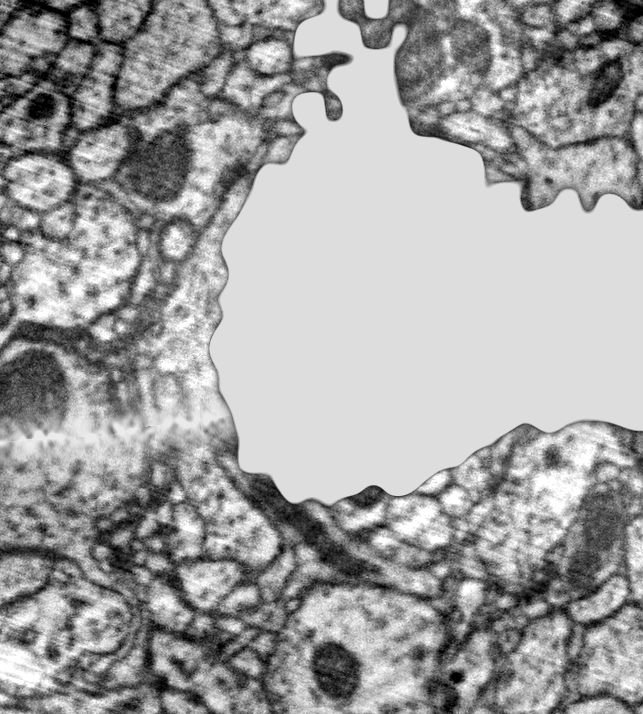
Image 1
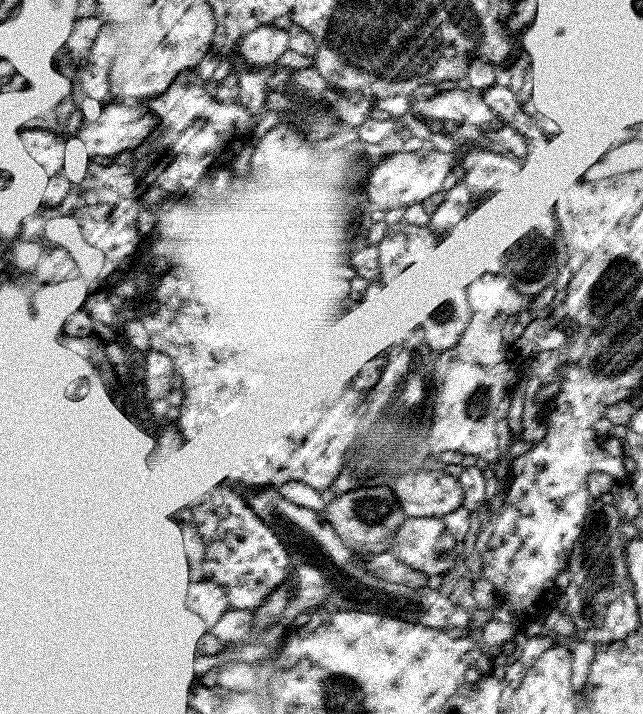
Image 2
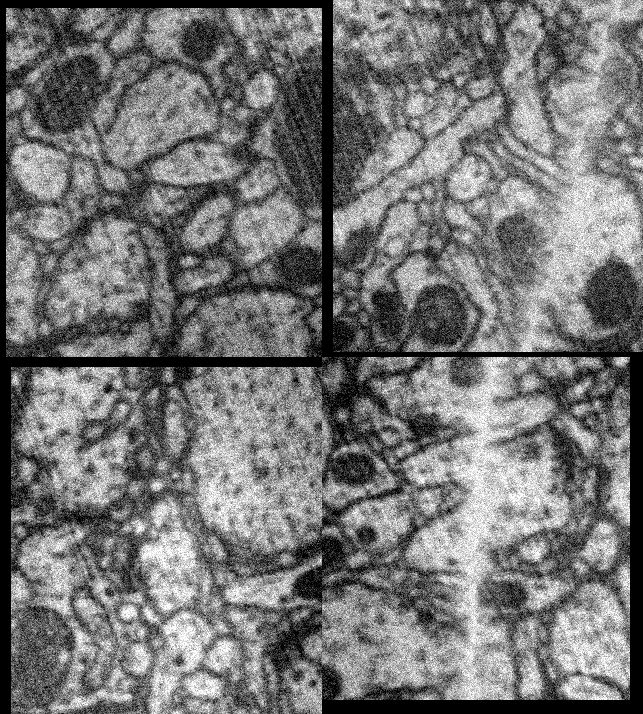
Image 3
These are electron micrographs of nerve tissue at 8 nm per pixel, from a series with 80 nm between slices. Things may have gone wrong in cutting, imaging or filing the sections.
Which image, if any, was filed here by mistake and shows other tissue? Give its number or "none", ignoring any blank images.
none

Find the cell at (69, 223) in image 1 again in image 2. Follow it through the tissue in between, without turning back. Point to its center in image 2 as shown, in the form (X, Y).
(53, 191)

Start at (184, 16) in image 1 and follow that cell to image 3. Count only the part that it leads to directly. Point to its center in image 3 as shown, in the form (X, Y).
(172, 105)

